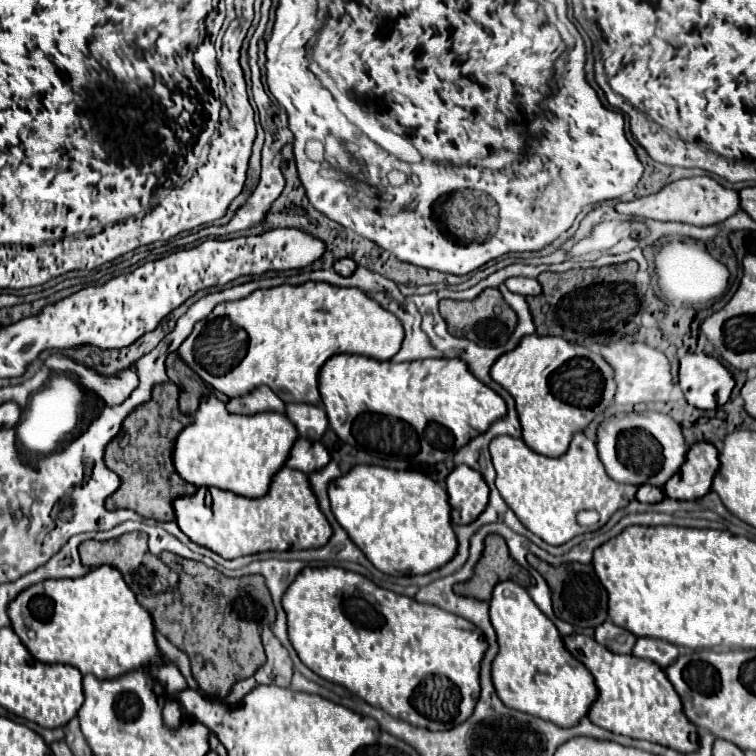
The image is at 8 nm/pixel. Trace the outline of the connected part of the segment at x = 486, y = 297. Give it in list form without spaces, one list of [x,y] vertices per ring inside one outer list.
[[[488,288],[478,298],[466,302],[466,300],[442,300],[440,302],[442,318],[448,324],[448,332],[452,336],[468,336],[480,346],[502,346],[506,344],[508,336],[514,332],[518,318],[516,312],[504,302],[500,290]]]

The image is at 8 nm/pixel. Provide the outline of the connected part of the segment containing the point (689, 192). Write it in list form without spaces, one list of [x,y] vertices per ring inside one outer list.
[[[698,176],[698,178],[676,180],[666,188],[662,188],[660,192],[650,194],[646,198],[638,198],[632,202],[618,202],[614,208],[624,216],[640,216],[660,222],[684,222],[692,226],[712,226],[730,218],[740,208],[740,198],[738,192],[722,188],[716,180],[708,176]]]

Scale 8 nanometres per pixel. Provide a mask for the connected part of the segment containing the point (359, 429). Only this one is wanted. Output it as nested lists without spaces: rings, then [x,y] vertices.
[[[332,356],[320,372],[320,394],[332,430],[346,444],[360,450],[376,450],[390,458],[436,464],[452,458],[472,438],[484,434],[496,420],[506,416],[506,402],[482,384],[458,358],[428,358],[416,362],[380,362],[368,356]]]

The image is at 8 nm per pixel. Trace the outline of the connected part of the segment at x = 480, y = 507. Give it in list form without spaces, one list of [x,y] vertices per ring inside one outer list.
[[[456,466],[446,478],[446,486],[454,524],[470,524],[486,510],[490,488],[480,472],[470,466]]]

